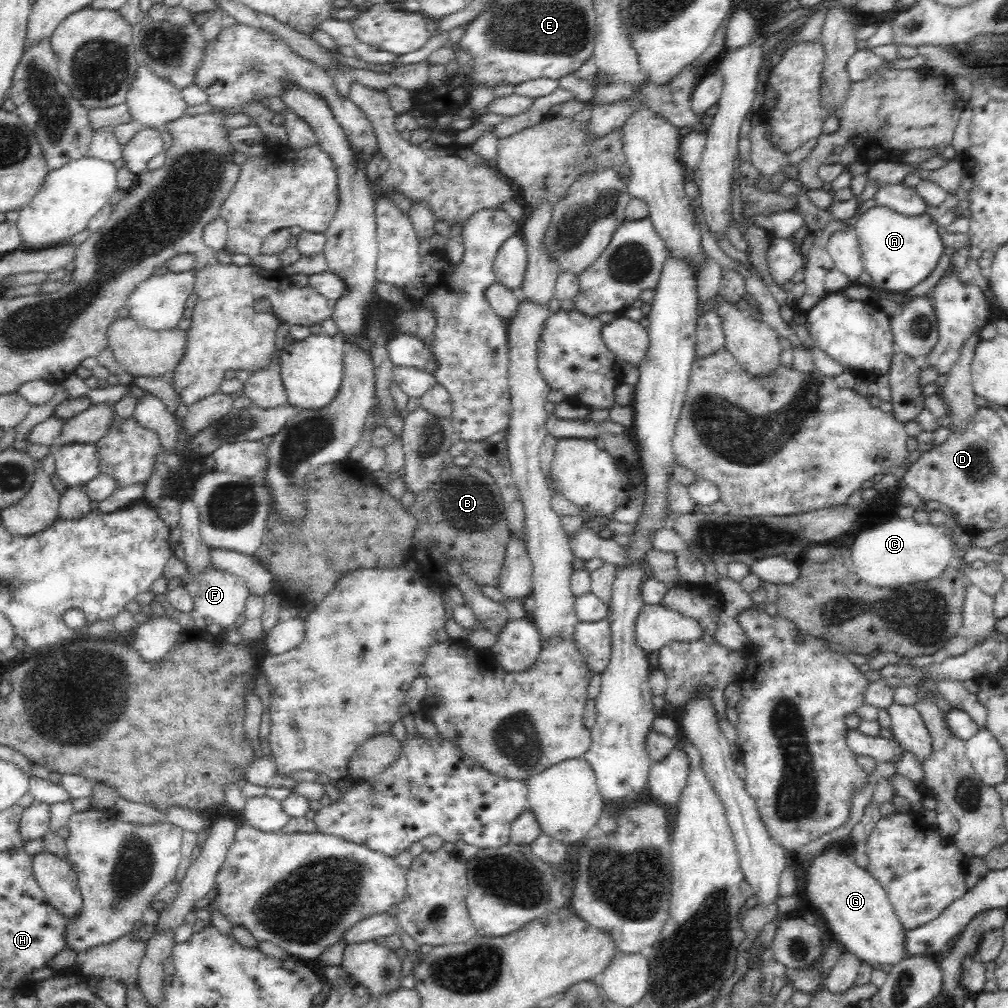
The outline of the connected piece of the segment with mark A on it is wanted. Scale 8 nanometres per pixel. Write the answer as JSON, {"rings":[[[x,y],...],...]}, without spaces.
{"rings":[[[877,204],[862,213],[855,225],[855,233],[864,270],[872,277],[872,284],[881,290],[905,293],[922,282],[934,270],[945,247],[936,232],[937,227],[926,212],[922,216],[902,216]]]}

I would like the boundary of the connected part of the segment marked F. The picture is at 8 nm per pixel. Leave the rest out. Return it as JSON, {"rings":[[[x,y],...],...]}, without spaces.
{"rings":[[[174,555],[166,564],[163,575],[167,579],[183,578],[183,585],[187,586],[193,599],[193,608],[190,614],[194,619],[196,628],[205,628],[204,618],[210,618],[212,622],[218,624],[222,632],[227,628],[236,628],[238,618],[245,612],[245,605],[250,594],[244,578],[222,571],[214,571],[212,566],[209,566],[207,572],[202,575],[189,576],[186,562],[178,561]]]}

